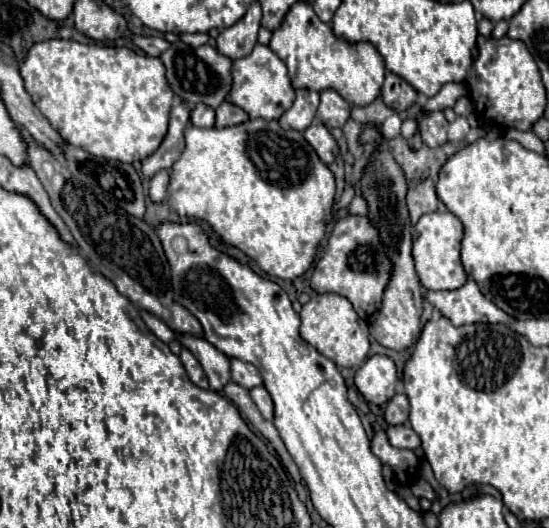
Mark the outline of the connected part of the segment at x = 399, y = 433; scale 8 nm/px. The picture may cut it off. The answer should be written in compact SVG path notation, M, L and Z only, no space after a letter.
M400 424L400 426L388 426L386 436L394 448L408 448L414 450L420 446L418 434L410 428L410 424Z

